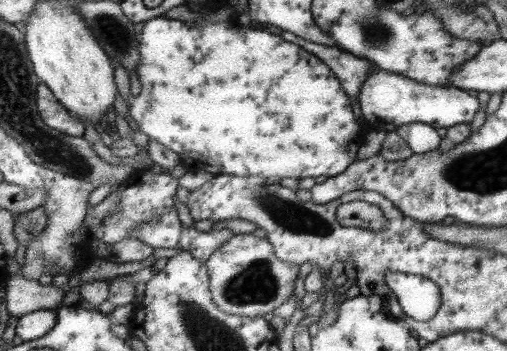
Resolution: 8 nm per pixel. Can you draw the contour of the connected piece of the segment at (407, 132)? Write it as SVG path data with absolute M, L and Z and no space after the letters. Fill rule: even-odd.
M410 122L398 126L394 131L399 134L401 140L405 140L405 144L414 154L423 154L436 150L440 145L441 136L435 129L430 124Z

